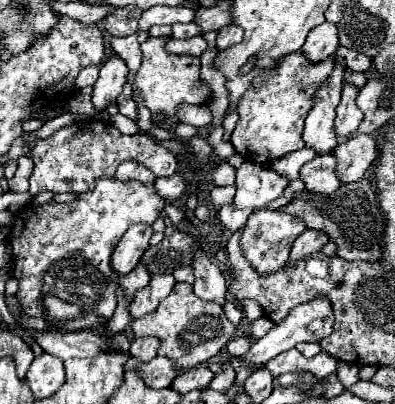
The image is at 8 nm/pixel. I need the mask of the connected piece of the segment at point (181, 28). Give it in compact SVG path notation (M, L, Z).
M195 22L173 26L173 38L191 38L191 36L201 36L201 34L203 34L203 30Z

